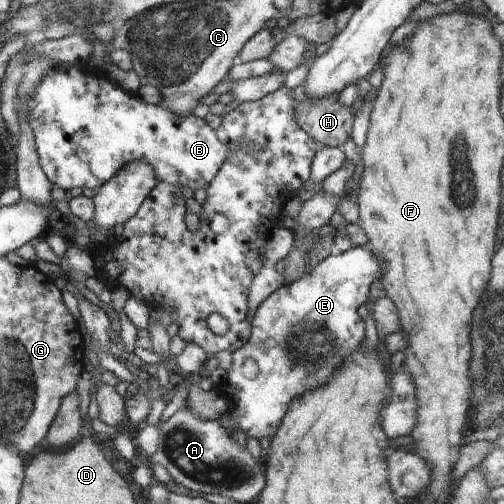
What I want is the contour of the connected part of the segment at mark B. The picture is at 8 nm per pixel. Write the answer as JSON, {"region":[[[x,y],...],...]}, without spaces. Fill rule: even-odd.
{"region":[[[56,62],[53,70],[37,87],[28,121],[35,137],[39,164],[44,175],[50,180],[51,184],[56,184],[58,187],[69,191],[73,188],[89,188],[90,190],[94,190],[94,188],[98,188],[98,184],[105,184],[108,180],[112,180],[127,165],[142,160],[153,169],[155,178],[158,181],[166,182],[168,185],[173,185],[178,188],[185,187],[194,192],[201,188],[208,189],[214,183],[214,178],[217,176],[218,170],[227,160],[229,154],[229,149],[226,144],[220,142],[216,137],[216,132],[208,126],[204,119],[196,118],[192,113],[188,115],[176,115],[174,111],[170,111],[163,105],[147,104],[137,94],[129,94],[124,88],[112,82],[103,68],[96,69],[94,66],[89,67],[89,71],[86,73],[82,69],[82,66],[72,67],[70,64]]]}

